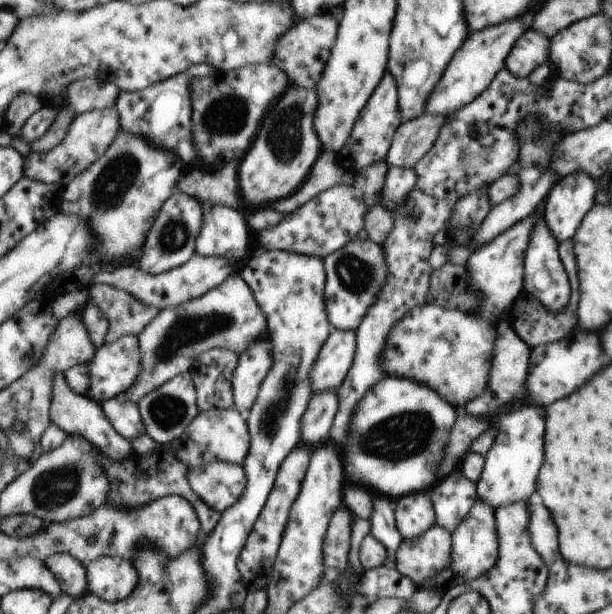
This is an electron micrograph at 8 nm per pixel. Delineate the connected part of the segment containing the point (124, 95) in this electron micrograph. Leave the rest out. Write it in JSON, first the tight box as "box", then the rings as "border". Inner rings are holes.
{"box":[117,62,218,170],"border":[[[209,62],[203,66],[197,66],[197,70],[183,71],[183,74],[176,74],[173,78],[168,78],[161,84],[147,87],[143,91],[129,92],[120,91],[117,110],[120,112],[120,123],[124,133],[135,134],[136,137],[144,138],[155,148],[165,148],[169,152],[175,152],[185,166],[193,166],[191,170],[197,168],[199,154],[195,148],[193,136],[193,121],[191,120],[192,94],[191,83],[193,78],[207,78],[218,73],[215,66]]]}

